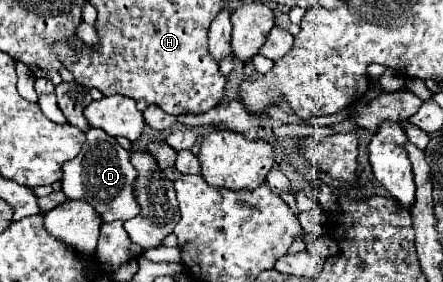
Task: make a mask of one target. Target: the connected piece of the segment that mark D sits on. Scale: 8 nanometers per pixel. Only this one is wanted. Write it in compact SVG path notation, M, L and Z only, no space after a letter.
M90 128L80 154L62 166L62 192L68 199L88 202L104 222L130 220L140 212L134 198L136 176L138 172L130 164L130 150L124 150L104 130Z

